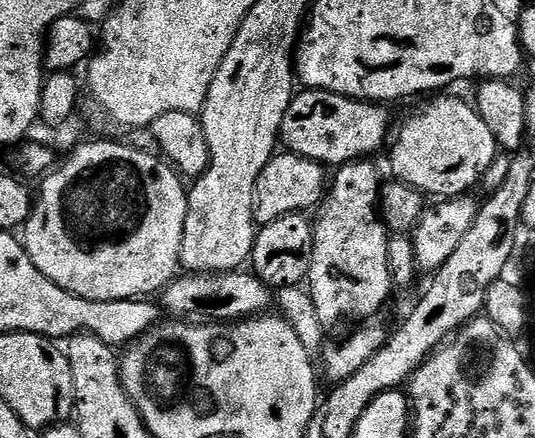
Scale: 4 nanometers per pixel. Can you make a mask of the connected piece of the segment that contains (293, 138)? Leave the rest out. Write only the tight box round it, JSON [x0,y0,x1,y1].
[281,89,393,168]

